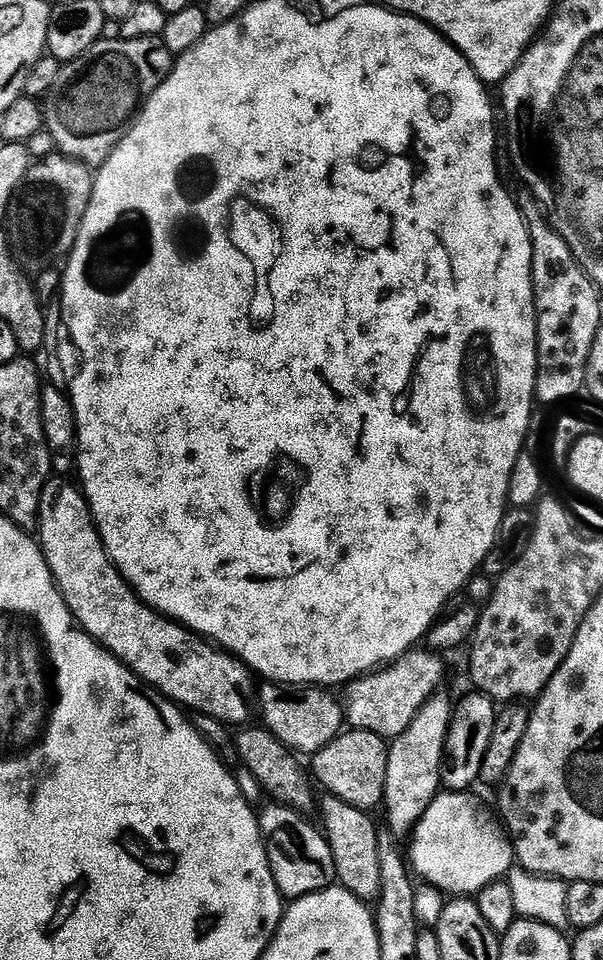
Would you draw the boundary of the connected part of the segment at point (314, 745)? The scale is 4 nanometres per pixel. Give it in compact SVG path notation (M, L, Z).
M268 682L260 692L260 708L264 711L263 727L267 728L282 741L293 753L308 752L315 754L324 748L342 731L342 704L331 696L331 691L320 686L300 690L297 696L284 696L280 700L281 689Z

